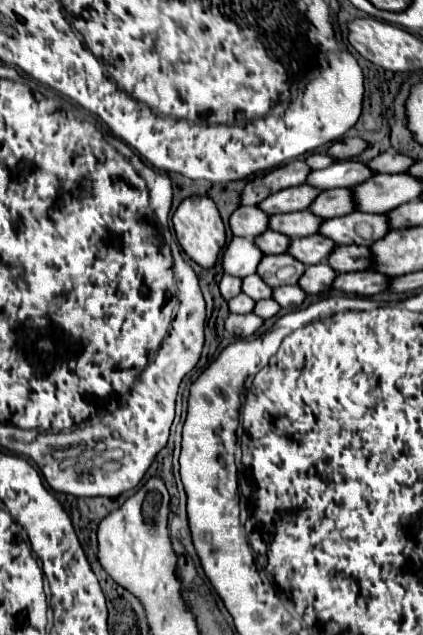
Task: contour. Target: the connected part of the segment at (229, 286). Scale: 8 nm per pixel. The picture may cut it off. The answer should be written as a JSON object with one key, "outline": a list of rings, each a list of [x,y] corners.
{"outline":[[[224,275],[222,281],[220,281],[220,293],[222,293],[222,297],[226,301],[236,297],[240,293],[240,283],[242,283],[242,279],[236,279],[232,275]]]}

